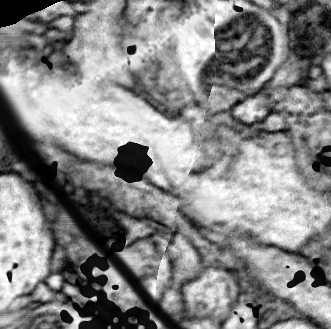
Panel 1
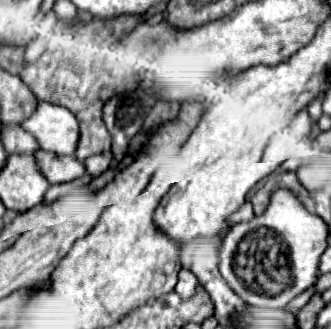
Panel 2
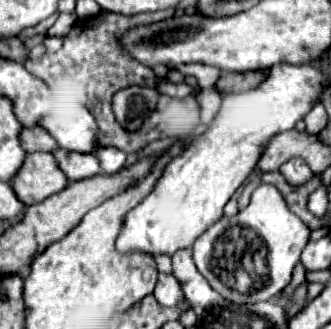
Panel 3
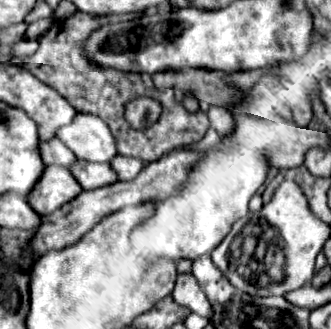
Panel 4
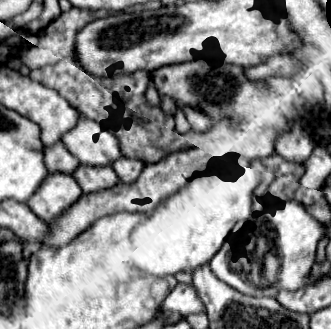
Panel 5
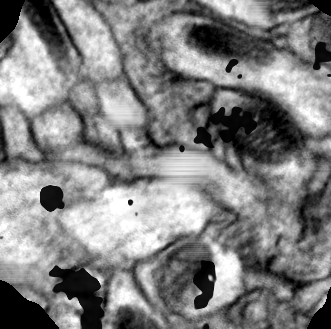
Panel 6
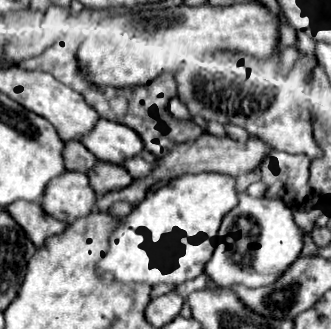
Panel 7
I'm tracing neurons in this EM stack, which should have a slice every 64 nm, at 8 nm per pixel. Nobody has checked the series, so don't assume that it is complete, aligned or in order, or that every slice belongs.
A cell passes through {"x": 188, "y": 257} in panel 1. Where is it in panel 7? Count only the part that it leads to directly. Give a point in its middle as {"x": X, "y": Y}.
{"x": 107, "y": 180}

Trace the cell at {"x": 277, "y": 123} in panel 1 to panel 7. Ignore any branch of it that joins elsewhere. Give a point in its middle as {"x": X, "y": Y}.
{"x": 164, "y": 311}

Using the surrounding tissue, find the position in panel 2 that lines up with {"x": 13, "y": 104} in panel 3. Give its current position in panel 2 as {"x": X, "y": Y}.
{"x": 4, "y": 110}

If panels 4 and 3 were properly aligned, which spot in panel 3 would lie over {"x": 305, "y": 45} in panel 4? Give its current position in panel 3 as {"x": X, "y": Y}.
{"x": 324, "y": 41}

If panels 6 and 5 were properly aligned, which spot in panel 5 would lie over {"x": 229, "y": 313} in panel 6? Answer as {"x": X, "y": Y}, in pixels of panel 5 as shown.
{"x": 316, "y": 259}

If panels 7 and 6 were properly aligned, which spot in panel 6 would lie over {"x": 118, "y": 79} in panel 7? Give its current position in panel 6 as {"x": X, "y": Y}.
{"x": 163, "y": 62}

